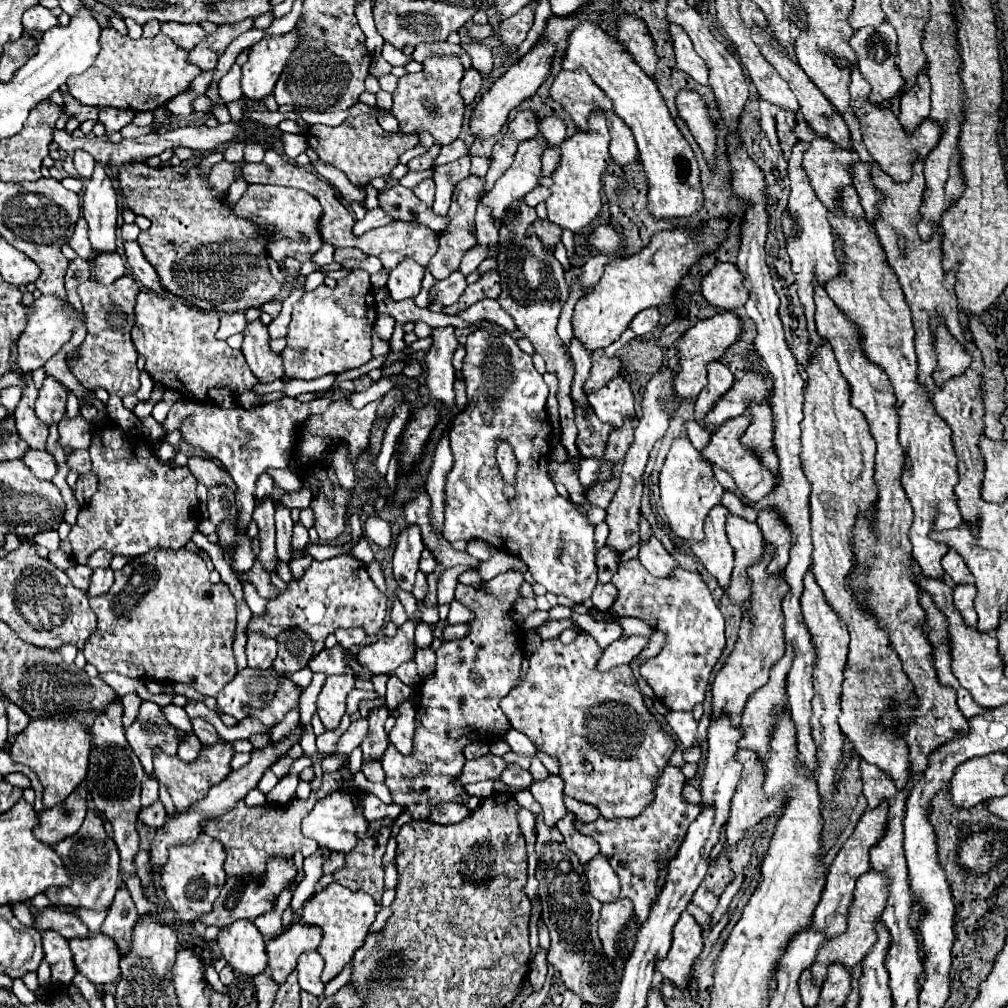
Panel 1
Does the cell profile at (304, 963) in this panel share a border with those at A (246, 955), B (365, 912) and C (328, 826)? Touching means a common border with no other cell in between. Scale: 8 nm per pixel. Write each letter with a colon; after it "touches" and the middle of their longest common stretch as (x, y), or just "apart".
A: apart
B: touches (323, 967)
C: apart

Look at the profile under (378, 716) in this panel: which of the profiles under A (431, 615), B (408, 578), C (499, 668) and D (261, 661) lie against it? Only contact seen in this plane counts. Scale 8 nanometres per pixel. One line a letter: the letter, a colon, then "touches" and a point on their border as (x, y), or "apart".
A: apart
B: apart
C: touches (384, 752)
D: apart

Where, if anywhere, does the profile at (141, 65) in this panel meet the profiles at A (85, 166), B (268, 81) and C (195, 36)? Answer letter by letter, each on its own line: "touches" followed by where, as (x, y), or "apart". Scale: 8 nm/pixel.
A: apart
B: apart
C: touches (174, 42)

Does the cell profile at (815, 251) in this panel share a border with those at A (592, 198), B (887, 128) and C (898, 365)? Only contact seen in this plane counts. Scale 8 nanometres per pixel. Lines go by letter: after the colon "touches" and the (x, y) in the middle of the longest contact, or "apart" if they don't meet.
A: apart
B: apart
C: touches (829, 225)

